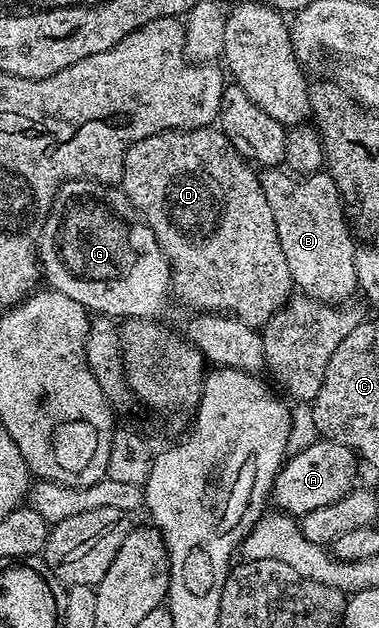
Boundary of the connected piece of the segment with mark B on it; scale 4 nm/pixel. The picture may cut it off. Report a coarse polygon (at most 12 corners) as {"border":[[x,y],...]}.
{"border":[[260,178],[305,298],[342,305],[358,255],[336,181]]}

